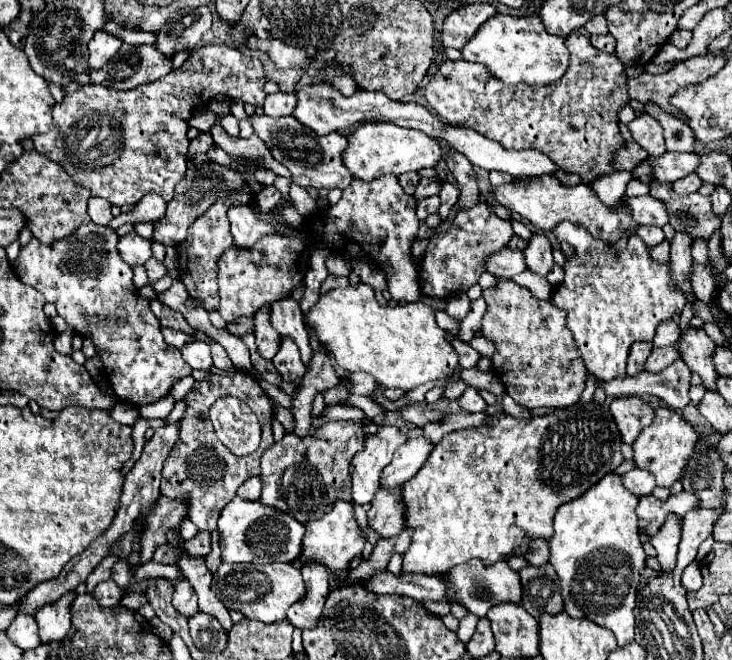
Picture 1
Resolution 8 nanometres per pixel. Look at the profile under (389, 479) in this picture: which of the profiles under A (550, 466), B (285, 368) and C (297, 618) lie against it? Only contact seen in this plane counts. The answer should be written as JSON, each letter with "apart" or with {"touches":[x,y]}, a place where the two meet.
{"A":{"touches":[419,468]},"B":"apart","C":"apart"}

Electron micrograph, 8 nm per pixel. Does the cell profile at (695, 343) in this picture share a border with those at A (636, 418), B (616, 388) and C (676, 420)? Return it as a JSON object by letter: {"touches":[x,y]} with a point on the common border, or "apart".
{"A":"apart","B":{"touches":[685,363]},"C":"apart"}

